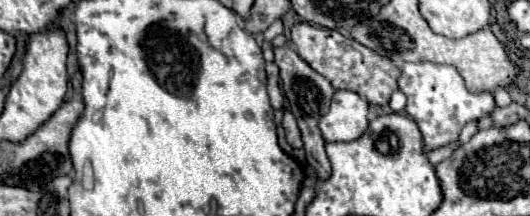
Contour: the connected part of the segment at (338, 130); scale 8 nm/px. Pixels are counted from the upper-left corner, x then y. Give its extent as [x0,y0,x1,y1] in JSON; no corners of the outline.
[320,91,368,141]

